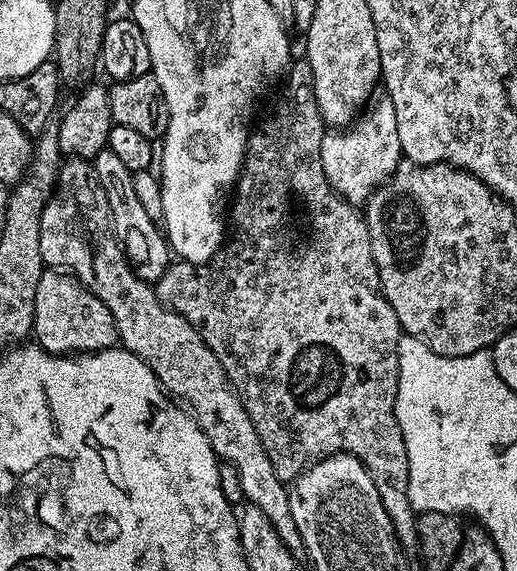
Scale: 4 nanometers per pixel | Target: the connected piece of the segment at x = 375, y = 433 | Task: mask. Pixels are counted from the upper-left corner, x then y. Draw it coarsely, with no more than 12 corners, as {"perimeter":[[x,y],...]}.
{"perimeter":[[309,60],[251,131],[229,239],[154,293],[276,478],[338,452],[418,546],[404,333],[324,174]]}

